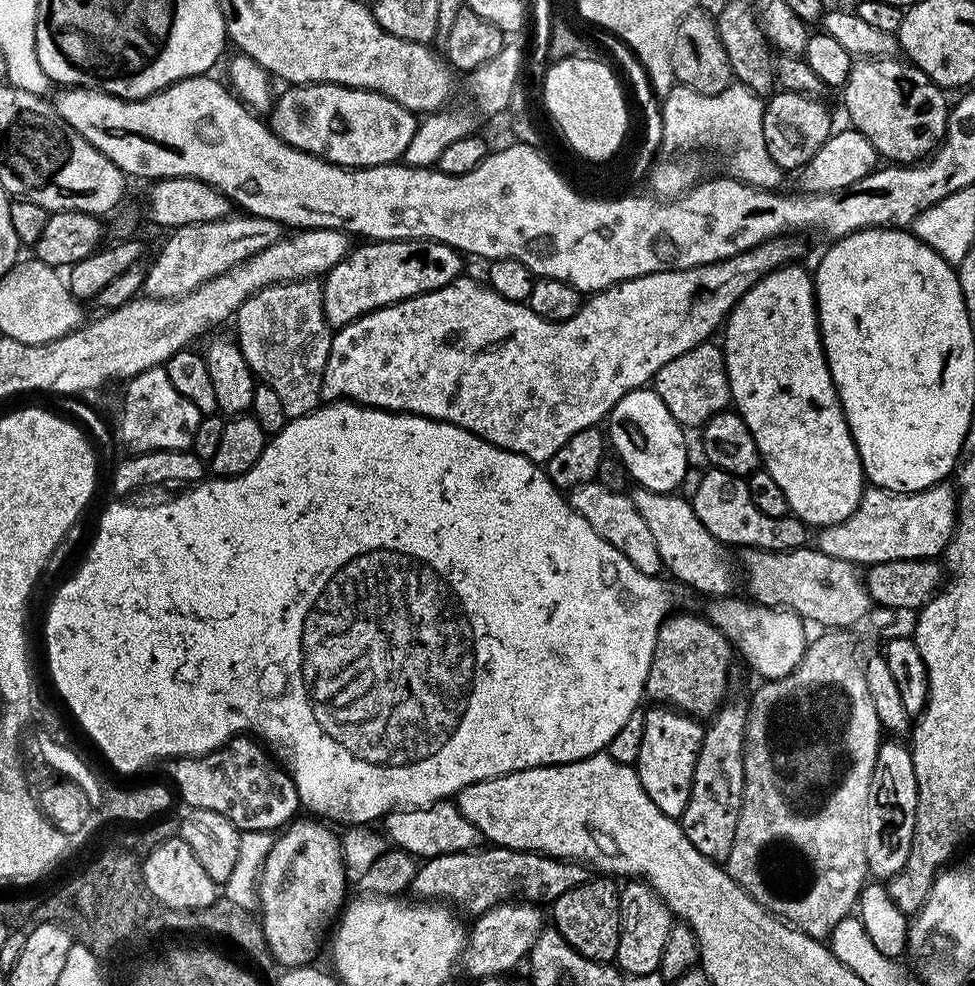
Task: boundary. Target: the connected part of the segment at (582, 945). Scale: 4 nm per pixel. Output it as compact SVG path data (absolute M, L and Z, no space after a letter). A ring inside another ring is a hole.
M589 878L582 886L574 886L551 905L550 920L562 938L582 958L590 958L599 964L615 961L620 937L620 888L612 878Z

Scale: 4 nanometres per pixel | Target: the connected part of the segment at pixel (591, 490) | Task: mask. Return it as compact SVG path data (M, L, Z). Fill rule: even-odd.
M593 482L571 489L570 503L578 514L582 514L582 518L586 518L586 522L590 522L590 526L594 526L599 536L606 538L606 542L610 542L610 546L619 550L639 572L654 577L661 575L662 565L658 558L658 546L654 543L654 537L646 527L642 514L634 510L631 495L611 492L599 482Z

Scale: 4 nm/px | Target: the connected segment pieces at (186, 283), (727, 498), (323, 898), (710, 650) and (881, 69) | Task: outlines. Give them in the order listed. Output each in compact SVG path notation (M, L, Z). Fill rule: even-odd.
M229 214L222 220L202 222L175 229L160 248L156 261L147 265L142 289L145 297L158 300L177 300L202 286L207 280L229 272L243 260L266 250L281 239L282 226L273 220L247 214Z
M709 467L707 471L703 473L701 481L699 483L698 492L694 494L691 498L692 501L692 509L694 510L694 514L698 514L698 518L702 522L702 526L706 526L706 530L710 530L710 534L712 537L721 544L725 546L731 546L731 544L736 544L735 547L737 549L742 548L765 548L766 550L770 550L771 552L785 552L788 548L803 548L805 547L806 541L804 540L808 536L810 536L810 528L809 525L805 524L803 520L798 519L798 517L793 516L791 514L783 516L782 518L766 518L766 514L762 514L762 510L758 510L758 506L754 506L754 502L750 502L750 490L748 489L748 481L747 479L741 478L739 476L735 476L734 474L730 474L729 472L724 472L720 468Z
M316 818L300 819L293 819L292 823L273 839L272 849L270 854L266 854L266 862L264 869L260 872L258 885L258 919L264 928L273 961L277 965L281 964L281 969L284 970L302 968L315 961L312 959L315 958L316 951L320 948L320 939L323 938L324 931L326 931L326 936L330 925L345 907L344 895L347 894L348 887L350 887L342 858L341 837L337 829Z
M678 612L665 616L664 621L660 623L644 691L647 699L649 701L652 699L652 702L657 705L669 704L675 711L682 712L686 716L711 718L715 716L716 711L729 695L728 675L732 672L732 664L728 659L734 656L734 648L728 643L728 639L712 625L711 620L703 615L695 616L692 612Z
M891 56L860 58L850 70L850 78L842 89L844 108L848 111L847 123L863 134L874 146L874 150L885 161L896 166L911 166L928 159L941 144L948 129L950 100L947 100L945 89L928 77L921 68L914 67L907 59Z

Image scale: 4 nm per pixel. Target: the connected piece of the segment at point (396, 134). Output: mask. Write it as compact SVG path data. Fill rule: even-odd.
M302 84L288 86L285 92L275 97L274 105L270 113L270 127L272 133L285 140L291 148L297 148L303 152L309 152L311 156L320 156L323 160L329 160L331 164L341 164L344 168L373 168L379 164L395 164L404 155L404 151L410 146L410 138L414 138L418 127L418 120L407 108L402 107L396 100L383 96L380 92L367 92L364 88L348 88L345 84Z

